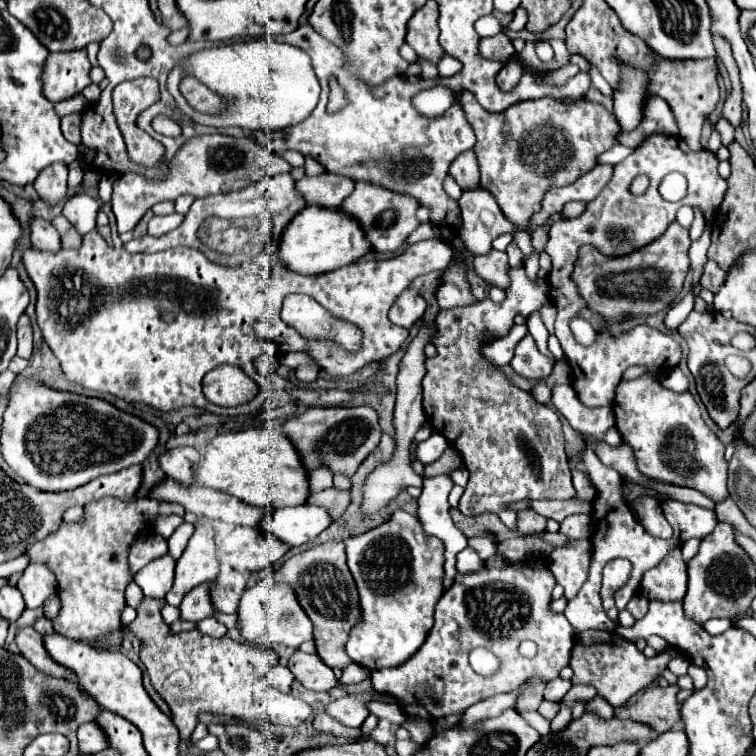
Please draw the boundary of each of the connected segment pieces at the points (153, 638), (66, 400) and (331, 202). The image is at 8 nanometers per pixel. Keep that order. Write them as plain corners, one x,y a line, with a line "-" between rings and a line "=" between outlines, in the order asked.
143,596
131,630
143,640
141,662
145,664
153,688
167,702
181,740
189,740
201,712
255,720
265,718
275,726
301,726
311,716
311,706
303,700
285,696
267,686
267,672
279,662
273,650
235,642
227,636
211,638
199,630
171,634
161,618
161,608
161,598
=
17,378
3,416
1,454
27,486
41,492
63,492
97,476
143,464
157,442
159,430
153,424
115,408
107,400
55,390
35,378
=
323,172
319,176
303,176
297,182
297,190
305,196
309,204
337,208
353,192
355,180
339,176
333,172

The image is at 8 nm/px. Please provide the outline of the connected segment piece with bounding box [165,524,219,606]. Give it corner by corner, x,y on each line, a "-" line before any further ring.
197,524
187,542
185,552
175,564
175,582
165,600
179,606
183,596
203,582
211,582
219,574
219,558
215,548
215,530
209,524

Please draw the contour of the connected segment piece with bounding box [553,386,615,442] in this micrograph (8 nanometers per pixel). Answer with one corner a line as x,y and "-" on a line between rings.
555,386
553,406
569,420
573,430
581,434
589,434
599,442
603,440
605,432
615,424
611,406
587,408
575,396
575,390
571,386

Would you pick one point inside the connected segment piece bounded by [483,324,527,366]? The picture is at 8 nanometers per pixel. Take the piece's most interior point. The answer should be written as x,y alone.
500,352

